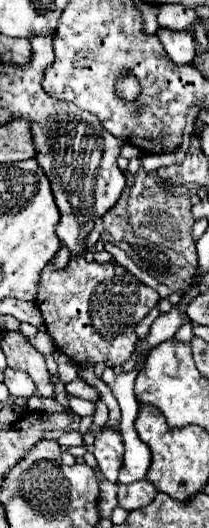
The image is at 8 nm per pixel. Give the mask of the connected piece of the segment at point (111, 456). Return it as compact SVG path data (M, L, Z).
M103 430L103 434L95 438L93 446L95 446L93 454L95 454L97 464L99 464L101 472L105 474L105 478L111 482L117 482L117 474L119 474L121 464L123 464L121 434L111 432L111 430Z

